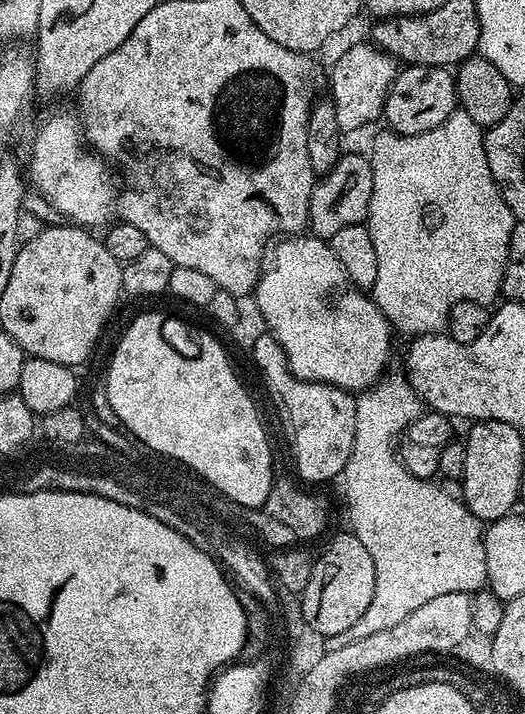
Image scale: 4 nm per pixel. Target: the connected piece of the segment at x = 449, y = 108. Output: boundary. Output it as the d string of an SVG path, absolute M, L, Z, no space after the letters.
M409 64L396 73L384 103L382 120L388 123L385 125L391 131L403 136L422 134L426 130L434 130L434 126L442 126L442 122L446 122L457 108L456 78L449 69Z

